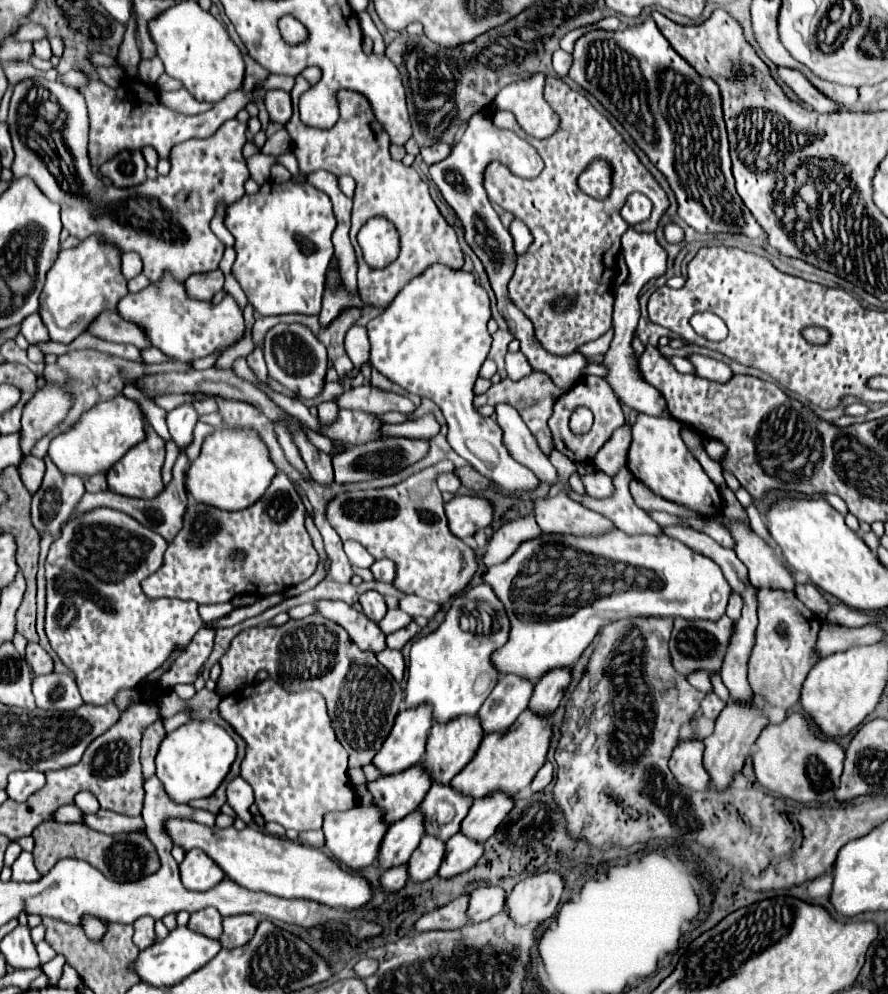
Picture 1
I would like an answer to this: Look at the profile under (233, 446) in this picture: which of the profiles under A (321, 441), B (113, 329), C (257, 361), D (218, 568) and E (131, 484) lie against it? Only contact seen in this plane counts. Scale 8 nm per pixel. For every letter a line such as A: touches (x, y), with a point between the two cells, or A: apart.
A: apart
B: apart
C: apart
D: touches (238, 509)
E: apart

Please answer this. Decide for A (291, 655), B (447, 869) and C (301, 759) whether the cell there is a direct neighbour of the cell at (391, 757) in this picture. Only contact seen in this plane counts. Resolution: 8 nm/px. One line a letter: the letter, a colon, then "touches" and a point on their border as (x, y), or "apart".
A: touches (387, 736)
B: apart
C: apart

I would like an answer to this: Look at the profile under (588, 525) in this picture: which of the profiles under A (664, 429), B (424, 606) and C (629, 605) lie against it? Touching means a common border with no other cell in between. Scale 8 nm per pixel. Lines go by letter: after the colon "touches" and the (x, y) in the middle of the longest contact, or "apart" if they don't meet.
A: apart
B: apart
C: touches (577, 534)

